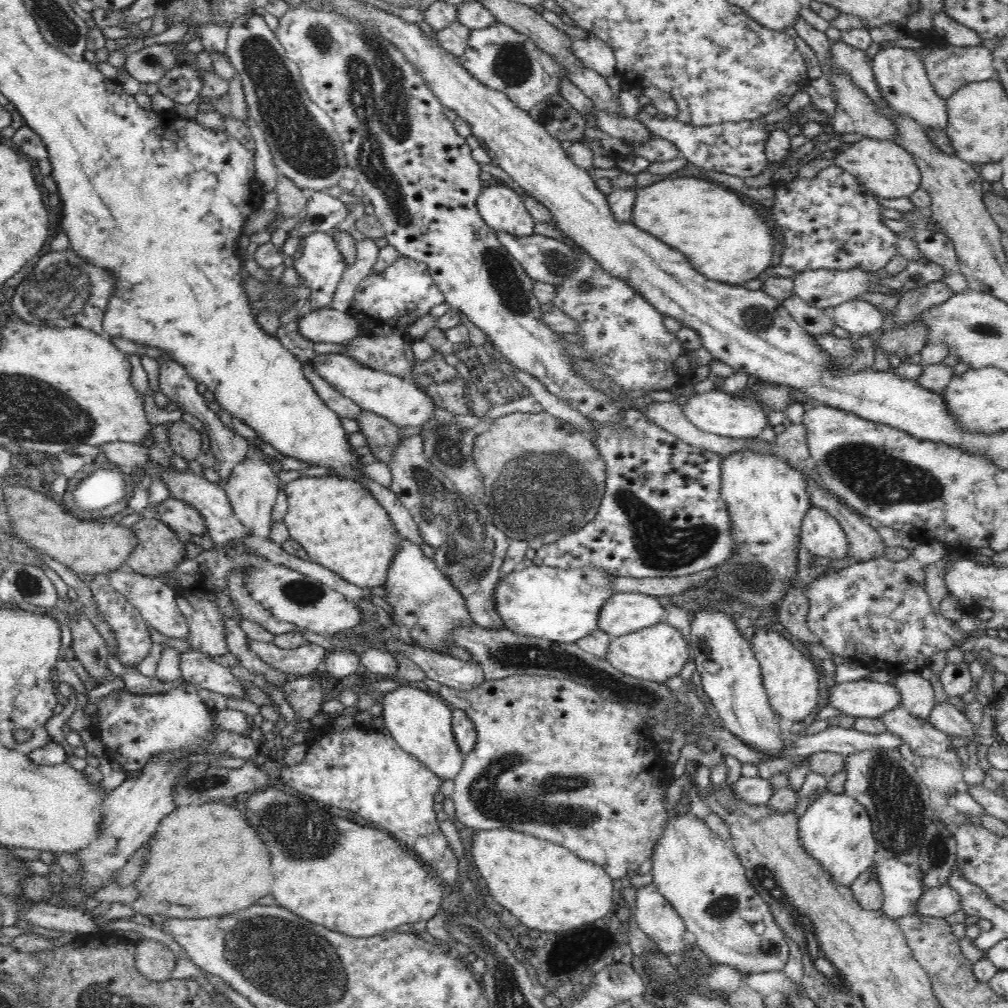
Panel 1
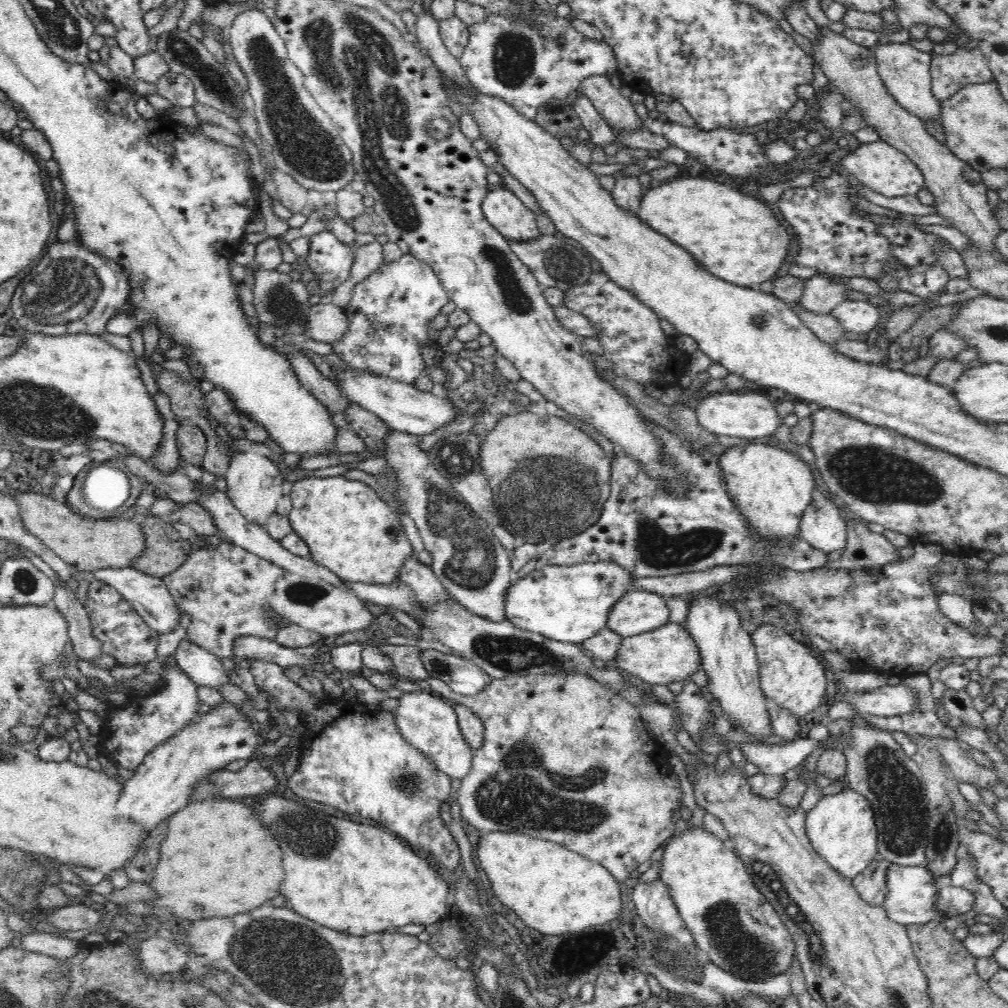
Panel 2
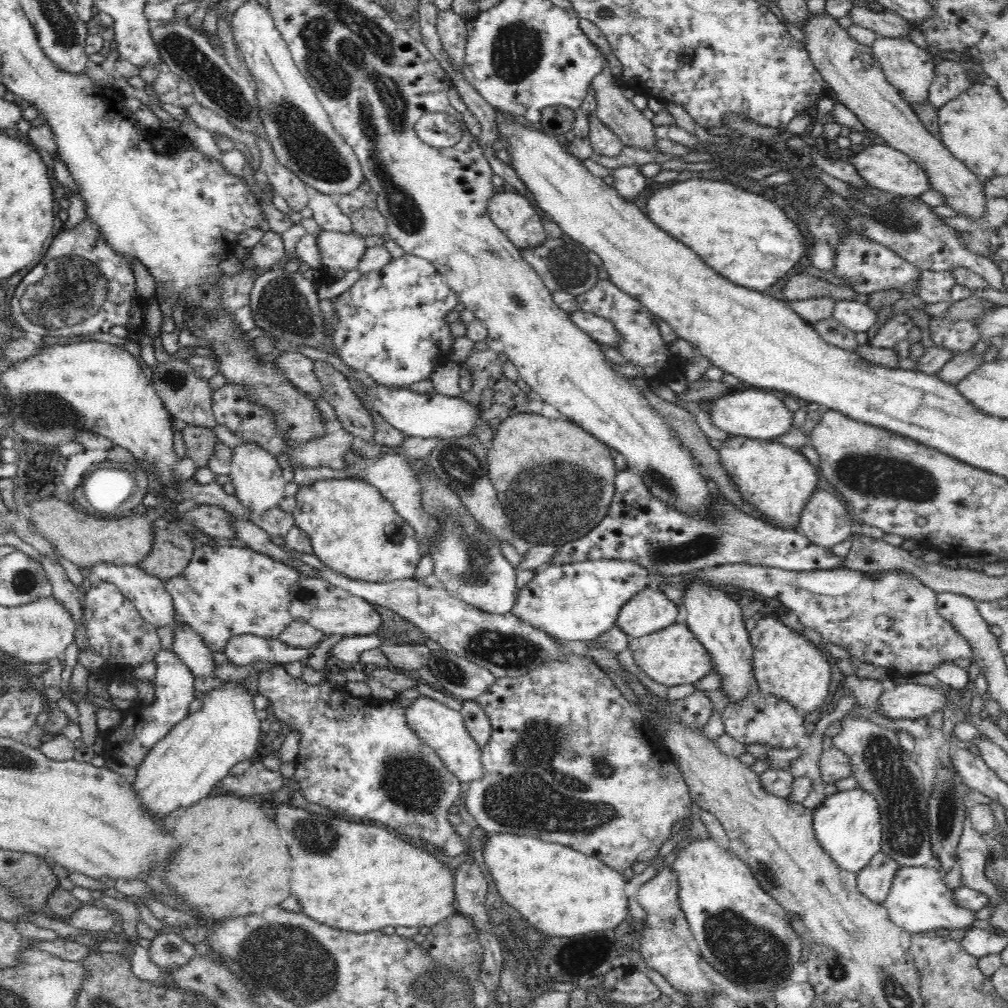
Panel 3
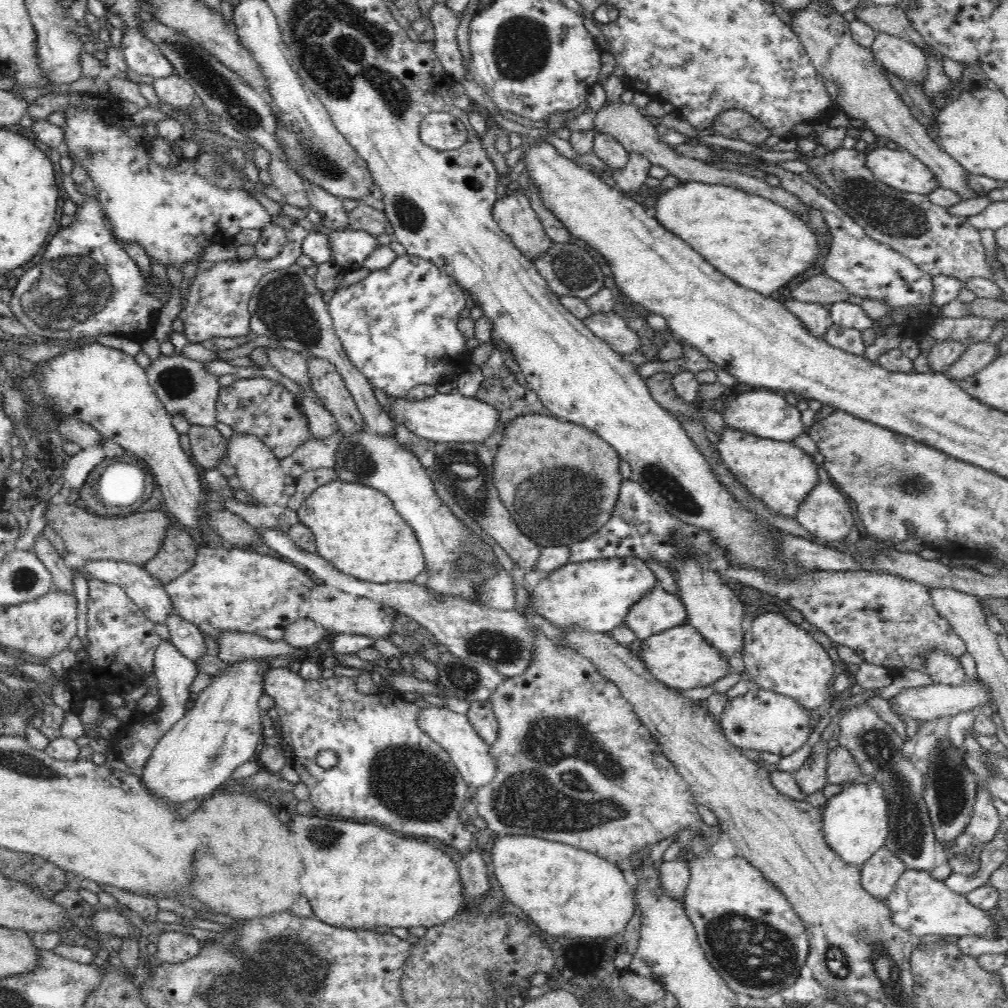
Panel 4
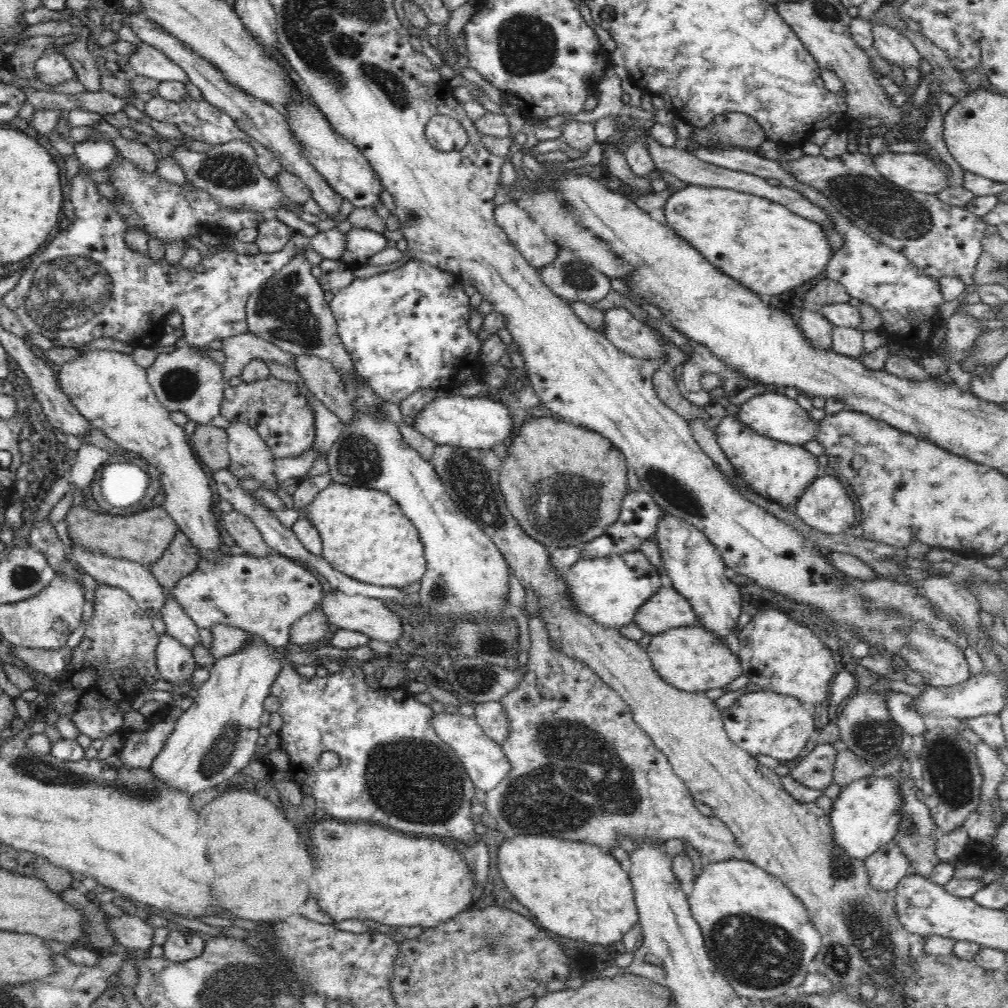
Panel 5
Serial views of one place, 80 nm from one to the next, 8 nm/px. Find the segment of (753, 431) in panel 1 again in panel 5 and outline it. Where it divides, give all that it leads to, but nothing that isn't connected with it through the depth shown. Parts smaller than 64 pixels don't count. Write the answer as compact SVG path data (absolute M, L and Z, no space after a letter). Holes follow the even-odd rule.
M772 392L752 396L748 402L739 406L739 410L735 411L735 416L738 417L740 423L761 436L788 444L804 446L807 442L816 440L816 434L820 430L820 422L812 421L810 412L802 409L796 400L790 400L785 395Z

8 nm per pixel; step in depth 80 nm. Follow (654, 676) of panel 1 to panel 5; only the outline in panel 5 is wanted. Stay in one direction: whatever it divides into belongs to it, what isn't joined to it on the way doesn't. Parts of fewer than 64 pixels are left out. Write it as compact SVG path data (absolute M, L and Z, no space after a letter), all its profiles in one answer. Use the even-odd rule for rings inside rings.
M684 625L655 634L645 649L659 677L681 691L703 693L711 688L724 688L743 674L739 657L730 651L727 643L701 625Z

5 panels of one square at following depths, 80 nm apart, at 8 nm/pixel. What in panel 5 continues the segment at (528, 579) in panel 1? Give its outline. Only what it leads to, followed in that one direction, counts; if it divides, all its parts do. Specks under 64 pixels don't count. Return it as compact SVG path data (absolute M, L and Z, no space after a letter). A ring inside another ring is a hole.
M641 550L610 554L590 560L580 559L567 571L561 572L561 578L567 586L567 595L573 600L576 610L606 628L617 628L632 623L640 605L660 587L668 585L668 581Z

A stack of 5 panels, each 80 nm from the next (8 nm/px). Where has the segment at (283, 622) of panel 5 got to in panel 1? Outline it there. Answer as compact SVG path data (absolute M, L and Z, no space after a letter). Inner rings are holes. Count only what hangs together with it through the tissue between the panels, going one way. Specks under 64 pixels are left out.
M223 544L218 547L209 547L197 554L194 558L182 560L177 568L172 572L174 580L172 580L172 589L176 596L182 596L194 607L194 614L189 621L188 638L186 641L192 645L192 649L204 654L212 656L222 656L228 654L228 643L226 643L225 626L223 620L228 617L238 617L238 625L242 627L244 633L249 638L249 641L273 643L275 634L266 630L264 626L241 618L231 605L231 598L227 589L227 578L229 574L236 569L243 574L247 571L248 567L260 568L263 565L263 560L260 560L259 555L254 556L253 553L238 554L234 558L230 558L223 550Z

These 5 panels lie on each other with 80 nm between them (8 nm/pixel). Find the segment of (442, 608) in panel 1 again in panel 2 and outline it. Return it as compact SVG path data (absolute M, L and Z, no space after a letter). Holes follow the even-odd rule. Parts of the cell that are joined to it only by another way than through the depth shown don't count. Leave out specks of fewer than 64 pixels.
M415 554L405 560L397 581L413 590L421 608L432 608L438 602L453 599L442 585L442 581L434 574L434 569L418 561Z

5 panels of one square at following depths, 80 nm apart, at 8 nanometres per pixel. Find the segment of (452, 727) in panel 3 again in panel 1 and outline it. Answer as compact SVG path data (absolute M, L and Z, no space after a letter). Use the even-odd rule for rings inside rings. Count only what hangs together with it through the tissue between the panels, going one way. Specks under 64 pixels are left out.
M405 683L385 692L377 702L382 704L385 728L404 752L415 756L442 780L453 779L460 772L466 754L458 748L452 728L452 710L444 701L411 683Z

